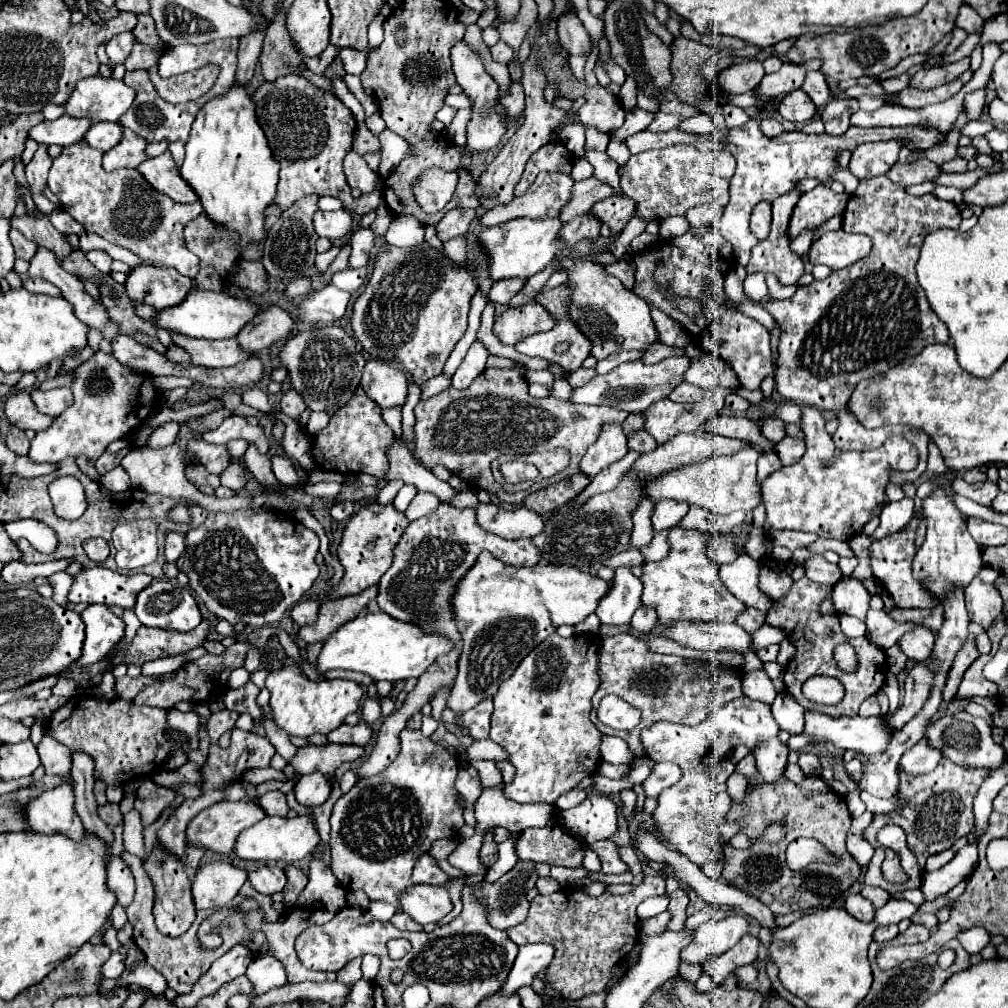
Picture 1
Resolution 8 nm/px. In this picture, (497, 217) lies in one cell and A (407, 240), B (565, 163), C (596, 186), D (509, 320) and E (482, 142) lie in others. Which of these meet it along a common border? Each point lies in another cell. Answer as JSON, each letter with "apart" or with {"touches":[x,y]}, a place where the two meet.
{"A":"apart","B":{"touches":[538,174]},"C":{"touches":[569,201]},"D":"apart","E":"apart"}

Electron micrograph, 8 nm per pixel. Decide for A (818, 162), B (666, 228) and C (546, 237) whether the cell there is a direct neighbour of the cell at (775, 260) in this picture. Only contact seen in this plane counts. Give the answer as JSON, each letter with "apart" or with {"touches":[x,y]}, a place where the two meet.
{"A":{"touches":[783,194]},"B":"apart","C":"apart"}

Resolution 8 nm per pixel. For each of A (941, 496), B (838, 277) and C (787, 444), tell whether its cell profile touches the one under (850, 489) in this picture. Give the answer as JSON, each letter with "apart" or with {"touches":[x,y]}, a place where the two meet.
{"A":"apart","B":{"touches":[846,450]},"C":{"touches":[800,458]}}

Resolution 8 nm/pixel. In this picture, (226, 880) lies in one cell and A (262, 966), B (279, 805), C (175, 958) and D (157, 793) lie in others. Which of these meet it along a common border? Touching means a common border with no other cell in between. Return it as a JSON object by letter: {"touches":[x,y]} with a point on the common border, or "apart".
{"A":"apart","B":"apart","C":{"touches":[213,911]},"D":"apart"}

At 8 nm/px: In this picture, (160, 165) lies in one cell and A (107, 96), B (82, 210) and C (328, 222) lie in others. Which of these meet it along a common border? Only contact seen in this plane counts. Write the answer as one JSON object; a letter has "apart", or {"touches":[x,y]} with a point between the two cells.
{"A":"apart","B":{"touches":[162,192]},"C":"apart"}

